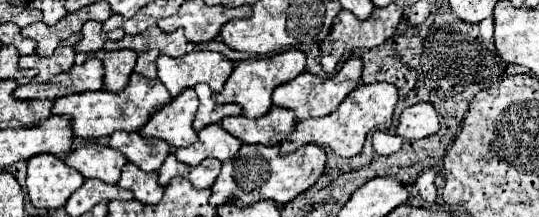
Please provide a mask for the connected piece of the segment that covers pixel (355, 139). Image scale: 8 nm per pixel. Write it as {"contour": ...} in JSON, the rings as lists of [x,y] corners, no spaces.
{"contour":[[[372,83],[372,85],[360,85],[356,87],[342,103],[340,107],[330,113],[324,119],[308,119],[308,121],[298,121],[296,131],[280,143],[280,153],[288,155],[296,151],[300,145],[320,145],[320,147],[330,147],[336,155],[340,157],[354,157],[362,151],[366,135],[374,129],[388,129],[392,125],[392,115],[398,103],[398,91],[390,83]]]}

